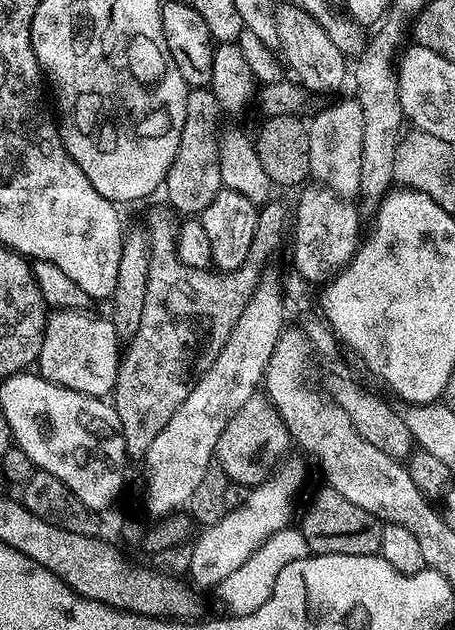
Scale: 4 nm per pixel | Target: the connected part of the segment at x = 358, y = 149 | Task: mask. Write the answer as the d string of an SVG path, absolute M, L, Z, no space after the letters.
M349 96L326 110L318 109L308 119L307 125L311 144L310 175L338 198L356 199L359 194L359 168L363 168L363 112L356 97Z

